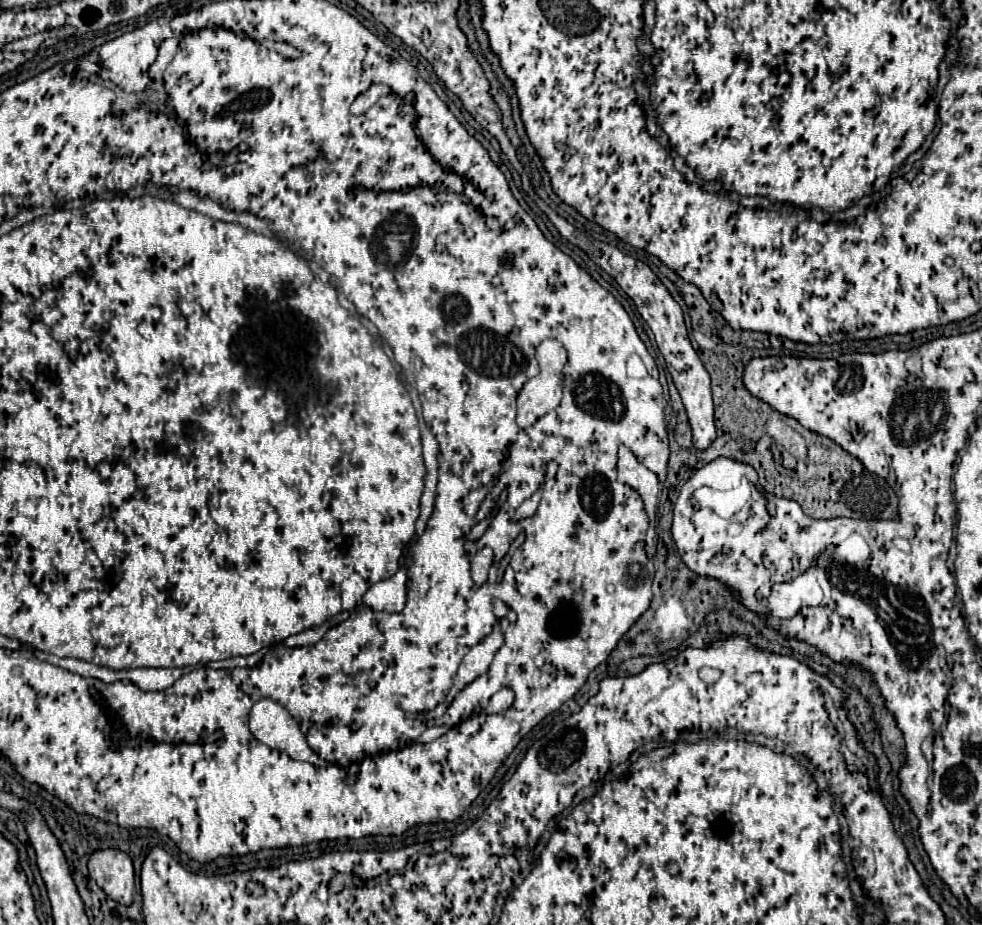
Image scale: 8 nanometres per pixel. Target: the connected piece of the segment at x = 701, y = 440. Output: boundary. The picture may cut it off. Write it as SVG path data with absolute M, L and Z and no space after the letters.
M544 207L544 211L546 211L548 219L554 223L554 227L558 229L558 233L562 237L566 237L570 243L574 243L580 249L584 249L588 253L588 257L594 263L598 263L608 275L612 275L616 279L616 283L626 291L626 295L634 301L638 313L644 317L644 321L654 331L658 349L660 349L660 353L666 359L666 369L672 375L672 381L674 381L674 385L676 385L676 389L678 389L678 393L682 397L682 403L686 407L688 421L690 421L690 427L692 427L692 443L700 451L708 449L714 443L714 439L716 439L714 403L712 403L712 391L710 391L710 375L704 369L698 353L690 345L680 305L672 299L672 295L668 293L668 289L662 285L662 281L652 273L652 269L646 263L642 263L642 261L638 261L638 259L634 259L634 257L618 251L612 245L600 243L600 241L594 241L594 239L588 239L588 237L586 239L574 237L574 227L566 219L562 219L560 215L556 215L548 207Z

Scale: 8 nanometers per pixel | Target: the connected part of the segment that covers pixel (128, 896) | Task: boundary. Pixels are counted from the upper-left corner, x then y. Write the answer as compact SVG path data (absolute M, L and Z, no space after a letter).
M116 849L96 851L88 861L90 877L116 903L134 903L134 867L126 853Z

